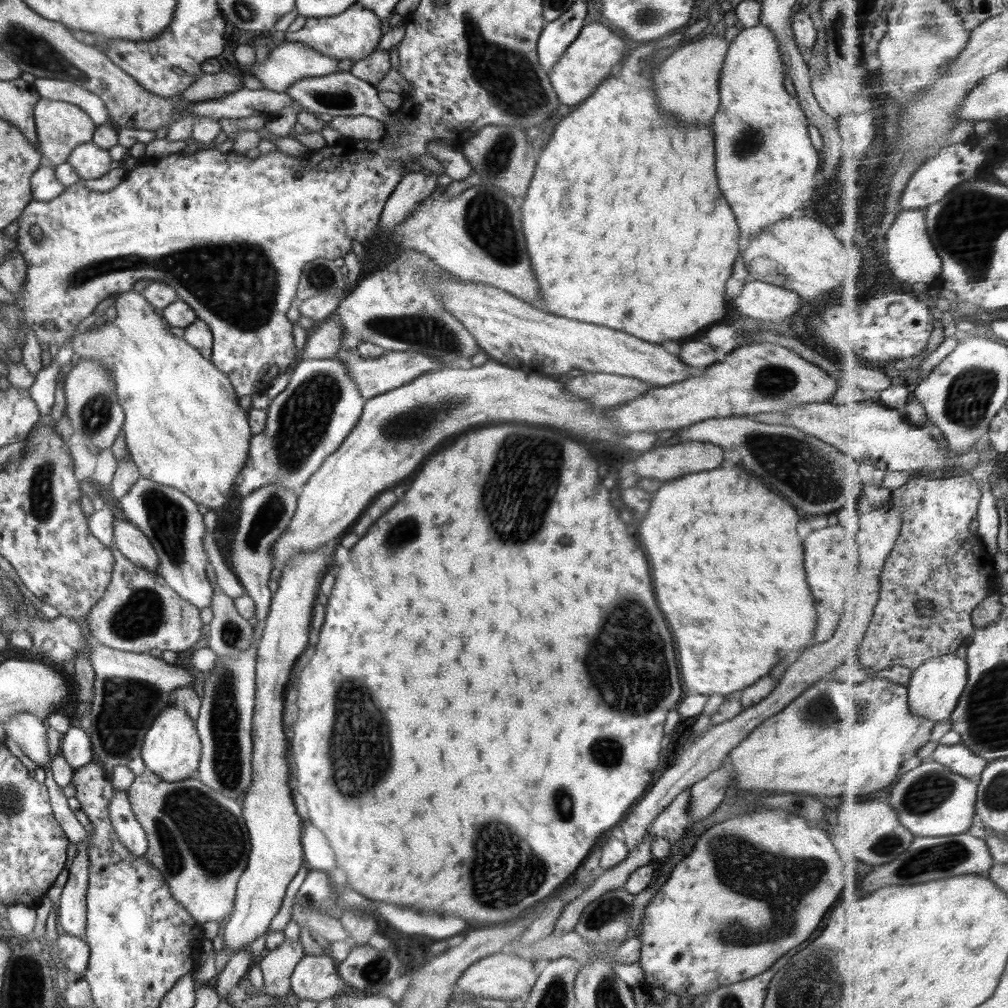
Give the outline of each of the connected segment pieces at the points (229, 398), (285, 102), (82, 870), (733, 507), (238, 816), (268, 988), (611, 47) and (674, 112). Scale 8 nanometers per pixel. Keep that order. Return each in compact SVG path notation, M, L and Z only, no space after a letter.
M134 290L119 293L118 297L115 298L115 307L110 315L111 320L107 316L102 319L100 326L97 326L97 328L90 328L85 333L76 335L72 346L74 352L78 353L82 359L102 363L103 367L106 367L107 371L111 374L111 379L115 382L118 402L125 414L123 424L124 438L126 438L132 461L136 463L141 476L153 480L158 484L178 489L195 503L203 504L213 511L226 508L231 498L233 498L236 479L246 464L250 439L253 435L248 422L247 412L239 405L240 398L235 393L230 379L221 370L218 370L211 360L202 356L197 348L190 346L183 338L176 337L168 332L166 320L150 305L144 296L142 296L142 293Z
M242 87L234 92L224 95L222 98L200 101L193 103L193 105L188 107L183 105L181 110L183 111L184 116L170 125L166 138L172 142L176 142L176 140L191 141L193 126L199 118L211 118L212 120L217 121L221 118L234 118L242 122L249 116L260 116L264 112L266 112L266 114L272 114L272 112L279 113L282 108L286 108L289 104L293 104L293 98L288 96L285 92L279 93L264 88L250 89Z
M87 838L77 845L78 855L68 865L69 877L61 893L58 922L65 934L84 939L87 921L86 895L89 881Z
M716 468L710 472L694 472L682 478L664 481L660 490L654 494L648 516L640 524L640 540L648 552L648 558L654 570L652 578L654 578L654 590L658 592L656 594L658 606L664 612L664 620L668 622L668 628L674 634L674 642L678 648L678 666L680 666L682 682L686 688L706 696L720 694L724 697L733 692L739 693L769 674L778 662L786 658L786 654L790 654L792 650L798 652L800 648L812 644L814 628L816 628L816 612L814 612L810 588L806 584L804 550L802 550L802 542L796 536L796 524L798 524L796 510L788 502L784 502L780 496L770 492L756 476L752 476L744 468L732 468L732 470Z
M148 767L142 774L135 775L133 783L125 789L130 807L146 831L148 848L144 856L165 876L172 896L200 925L222 922L233 911L237 882L246 868L251 851L243 807L212 791L199 779L190 777L169 783L156 776Z
M285 938L280 946L268 950L259 963L263 972L264 992L278 1000L286 998L291 990L291 974L304 955L300 942L290 938Z
M590 22L585 24L574 42L566 48L565 53L554 64L553 69L548 73L554 92L558 94L562 104L574 106L586 100L594 89L609 76L612 66L617 62L622 62L626 52L626 44L620 38L620 34L614 28L602 26L602 22Z
M721 29L698 36L668 56L654 76L654 90L660 106L674 118L688 124L712 126L714 114L718 112L721 98L719 78L728 52L729 42L722 36Z

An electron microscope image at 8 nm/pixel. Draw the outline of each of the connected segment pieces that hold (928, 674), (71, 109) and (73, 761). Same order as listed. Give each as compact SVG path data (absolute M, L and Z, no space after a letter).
M950 654L936 657L922 665L913 674L909 685L909 703L912 711L918 716L934 720L936 723L949 720L960 704L960 699L968 687L970 676L970 662L964 658Z
M41 98L34 107L35 127L37 132L37 148L45 163L56 167L67 162L70 153L79 144L90 142L96 125L80 107L61 100Z
M79 725L72 726L61 736L59 750L74 769L86 766L93 760L92 745L87 732Z

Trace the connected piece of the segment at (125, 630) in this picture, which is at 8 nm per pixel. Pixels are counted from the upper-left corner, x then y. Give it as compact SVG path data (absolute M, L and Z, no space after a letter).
M115 544L109 549L115 558L110 584L86 616L94 640L116 650L136 653L148 653L152 648L158 648L162 652L179 653L188 650L194 644L200 644L200 630L203 625L200 621L200 609L177 595L158 572L150 572L130 562Z

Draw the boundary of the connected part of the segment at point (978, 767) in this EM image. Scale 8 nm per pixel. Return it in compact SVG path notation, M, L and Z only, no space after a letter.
M964 743L939 745L933 754L934 760L953 768L954 772L970 778L980 778L990 766L991 761L973 750Z

